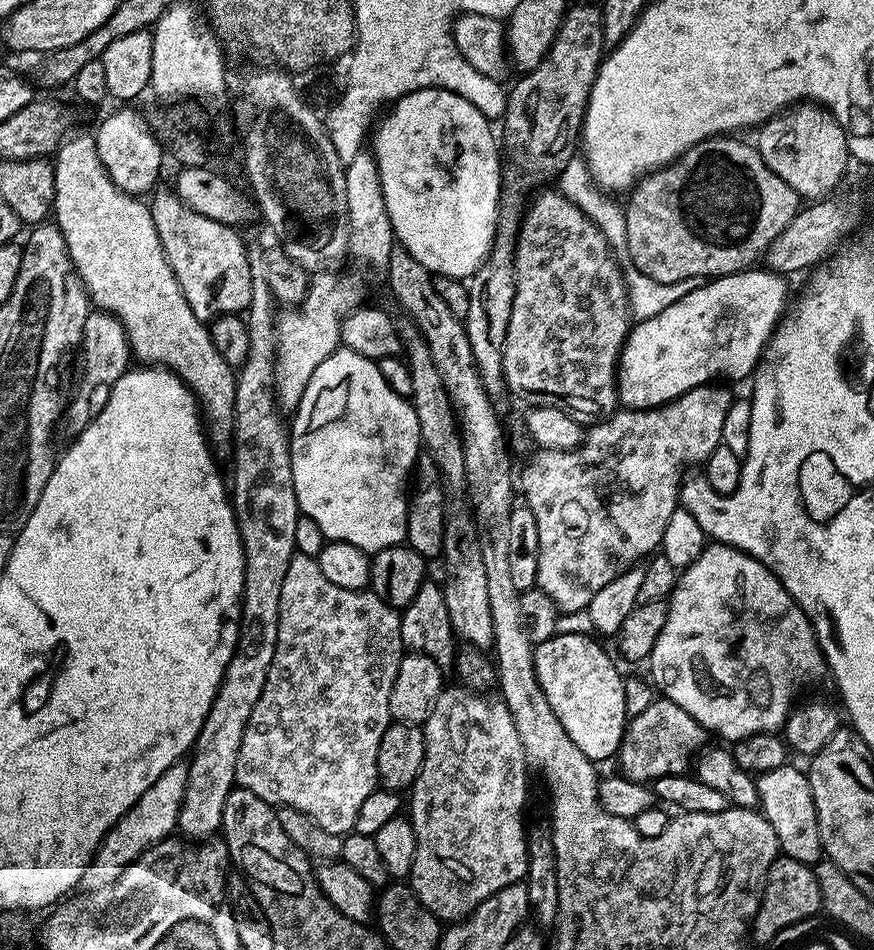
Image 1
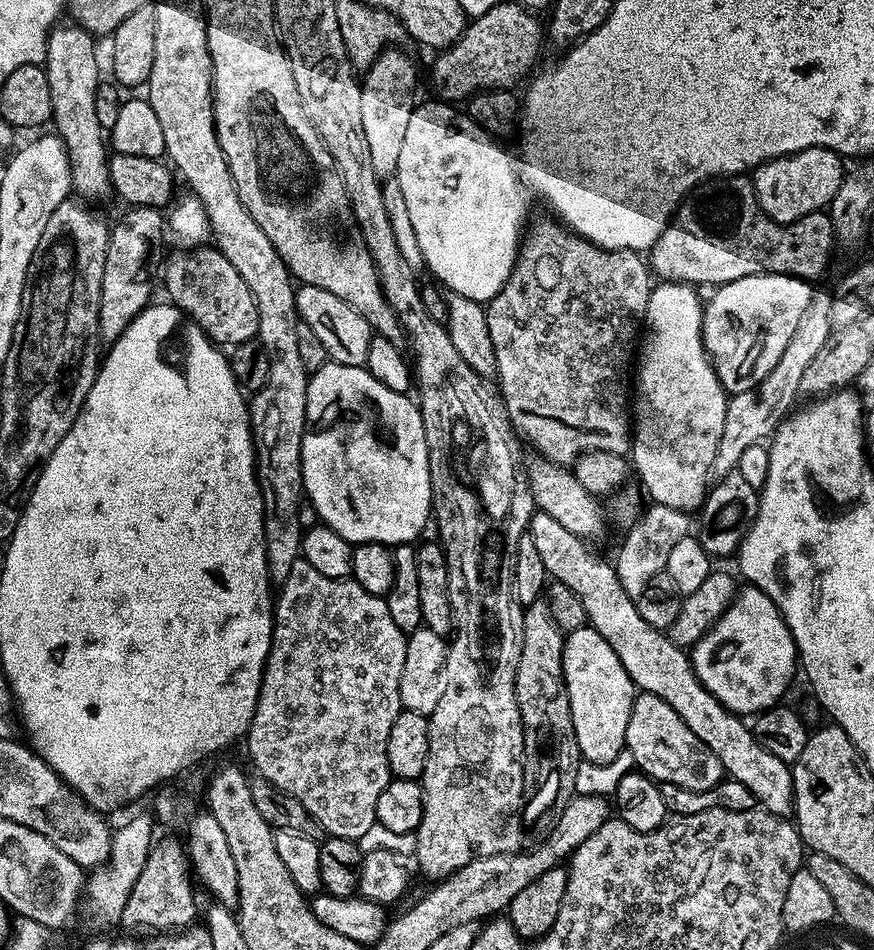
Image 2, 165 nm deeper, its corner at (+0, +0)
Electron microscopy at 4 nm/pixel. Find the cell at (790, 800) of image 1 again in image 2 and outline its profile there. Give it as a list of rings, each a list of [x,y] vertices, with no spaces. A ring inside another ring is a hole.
[[[539,510],[533,511],[528,535],[532,537],[534,546],[542,558],[542,566],[546,566],[549,577],[553,581],[568,586],[581,600],[585,608],[587,623],[606,642],[610,642],[610,650],[618,654],[618,662],[630,674],[632,683],[640,692],[649,692],[662,702],[666,702],[698,734],[698,738],[714,754],[718,754],[718,762],[722,762],[725,773],[731,779],[742,782],[750,794],[754,794],[757,805],[765,812],[785,818],[793,815],[794,786],[792,770],[782,758],[774,758],[770,750],[762,750],[754,738],[751,727],[735,712],[724,708],[706,686],[696,677],[692,661],[685,649],[678,647],[661,629],[650,626],[642,614],[638,614],[636,600],[622,590],[622,582],[618,582],[618,574],[611,563],[608,564],[600,556],[595,556],[588,549],[587,539],[578,538],[565,529],[552,516]]]

